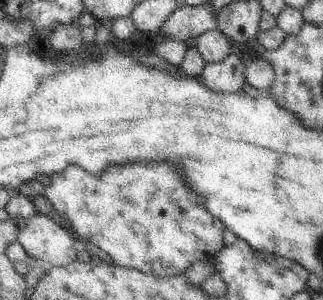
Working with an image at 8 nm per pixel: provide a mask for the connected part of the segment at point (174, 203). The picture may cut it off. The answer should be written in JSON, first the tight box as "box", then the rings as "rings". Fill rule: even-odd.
{"box":[44,163,225,277],"rings":[[[126,163],[126,165],[122,165],[122,167],[108,167],[108,169],[104,171],[104,175],[94,177],[94,175],[86,173],[82,167],[68,165],[66,171],[62,171],[62,175],[56,173],[56,175],[50,177],[52,183],[50,183],[48,187],[45,187],[46,191],[44,191],[44,196],[52,203],[52,209],[54,209],[56,213],[59,213],[62,217],[66,217],[66,219],[72,223],[72,229],[74,229],[73,235],[76,239],[96,245],[96,247],[100,248],[111,257],[115,265],[136,269],[146,274],[152,273],[153,275],[158,275],[158,277],[174,277],[174,275],[182,275],[182,273],[185,273],[194,263],[210,263],[223,249],[223,233],[225,229],[224,223],[222,223],[220,219],[214,219],[214,217],[208,213],[208,209],[204,207],[204,199],[200,199],[200,195],[194,195],[194,193],[186,187],[186,183],[184,183],[184,179],[182,179],[182,173],[178,173],[178,171],[180,171],[180,169],[176,169],[176,165],[172,165],[172,163]]]}

